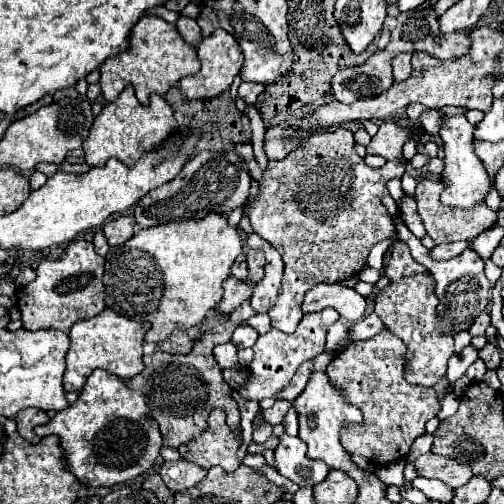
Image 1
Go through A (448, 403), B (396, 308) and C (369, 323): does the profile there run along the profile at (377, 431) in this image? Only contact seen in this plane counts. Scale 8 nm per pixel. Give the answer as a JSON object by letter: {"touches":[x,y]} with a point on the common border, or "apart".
{"A":{"touches":[440,408]},"B":{"touches":[404,360]},"C":{"touches":[367,338]}}

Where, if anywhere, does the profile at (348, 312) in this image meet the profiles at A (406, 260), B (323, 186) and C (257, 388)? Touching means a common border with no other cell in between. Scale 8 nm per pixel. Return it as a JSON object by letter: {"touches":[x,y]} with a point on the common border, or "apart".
{"A":"apart","B":{"touches":[311,288]},"C":{"touches":[325,308]}}

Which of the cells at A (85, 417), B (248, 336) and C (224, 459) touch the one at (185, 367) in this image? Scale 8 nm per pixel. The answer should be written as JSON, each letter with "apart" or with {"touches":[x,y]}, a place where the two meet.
{"A":{"touches":[148,408]},"B":{"touches":[234,331]},"C":{"touches":[206,423]}}

